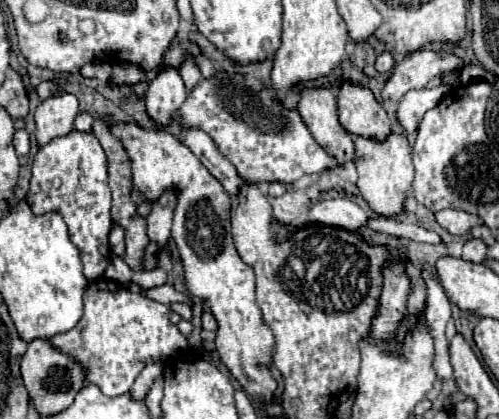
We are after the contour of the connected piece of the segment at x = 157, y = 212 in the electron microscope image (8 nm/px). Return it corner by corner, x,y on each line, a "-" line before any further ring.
167,191
161,195
159,201
153,203
151,213
147,215
147,237
149,241
155,241
159,245
159,251
163,251
165,245
169,243
175,201
177,201
177,195
173,191

